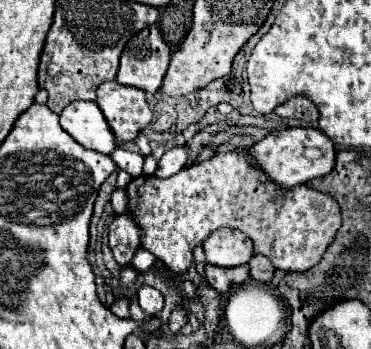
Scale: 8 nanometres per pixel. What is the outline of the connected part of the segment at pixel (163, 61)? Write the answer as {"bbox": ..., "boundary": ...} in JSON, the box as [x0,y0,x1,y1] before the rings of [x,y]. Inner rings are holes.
{"bbox":[117,24,171,94],"boundary":[[[155,24],[147,26],[127,42],[121,54],[117,82],[155,94],[161,88],[169,60],[171,48],[163,40],[159,28]]]}

